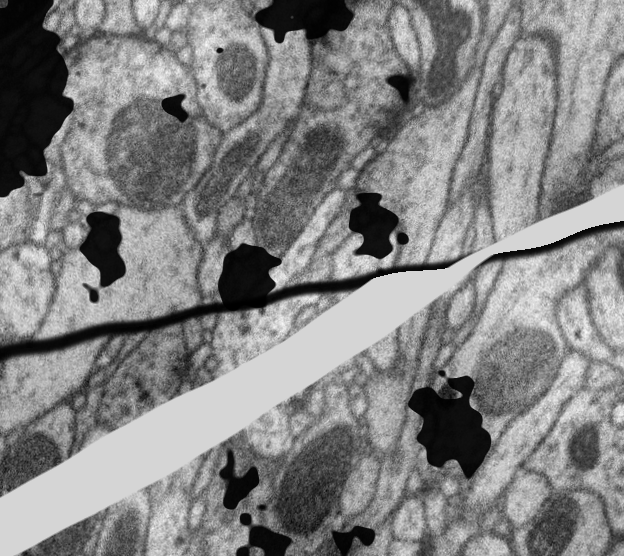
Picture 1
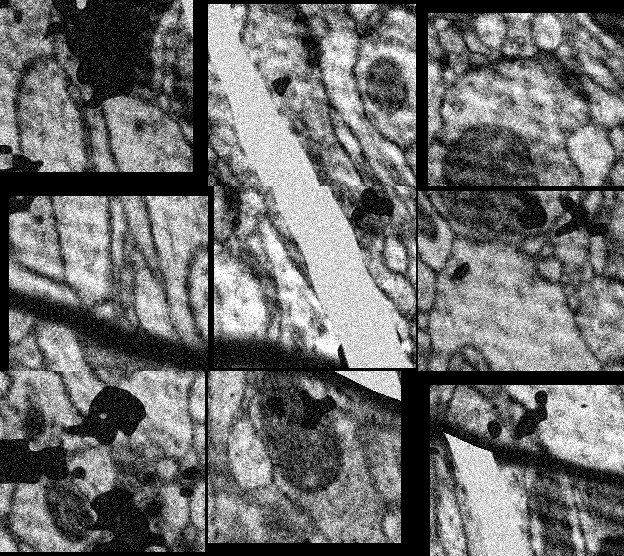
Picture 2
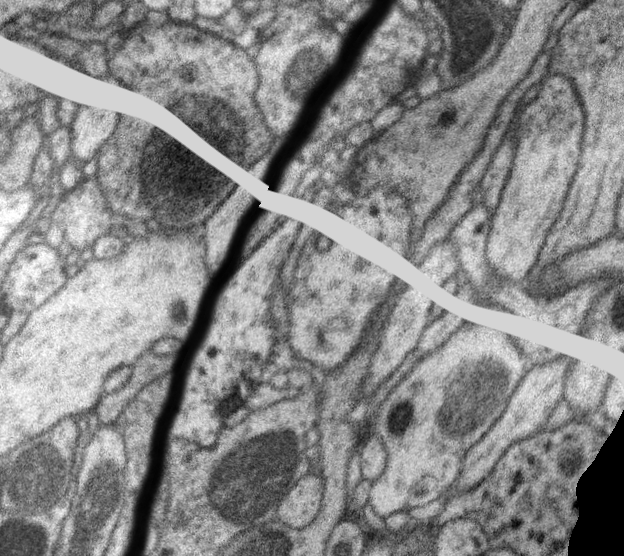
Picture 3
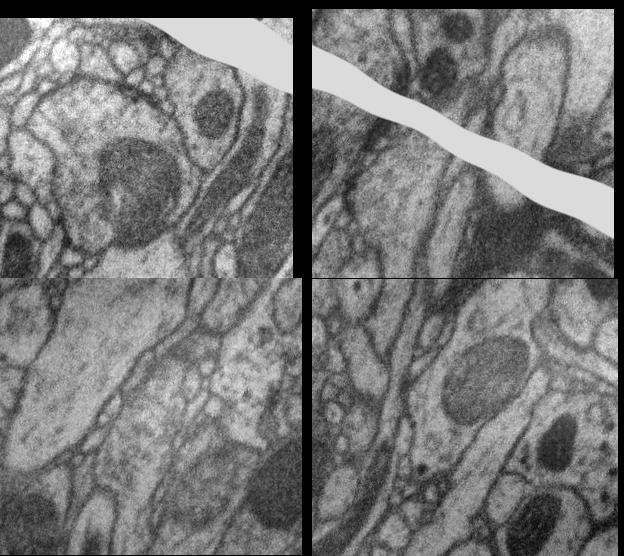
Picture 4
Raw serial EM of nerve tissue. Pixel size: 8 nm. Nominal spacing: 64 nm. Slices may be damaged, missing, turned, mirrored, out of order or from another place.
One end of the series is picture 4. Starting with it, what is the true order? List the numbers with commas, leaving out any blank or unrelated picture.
4, 1, 2, 3

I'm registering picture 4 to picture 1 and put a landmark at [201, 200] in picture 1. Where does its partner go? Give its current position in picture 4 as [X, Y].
[185, 232]

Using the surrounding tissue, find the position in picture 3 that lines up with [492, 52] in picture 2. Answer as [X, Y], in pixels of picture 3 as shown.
[210, 22]

